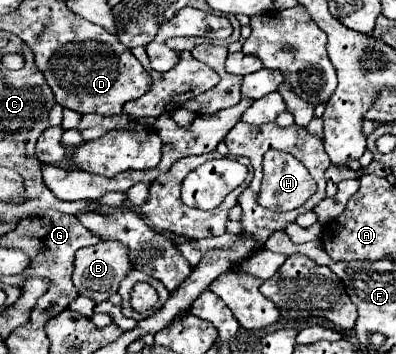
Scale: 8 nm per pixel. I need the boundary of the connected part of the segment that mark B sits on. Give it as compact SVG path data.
M119 241L97 243L87 249L79 249L75 255L73 283L85 297L105 301L117 293L121 279L131 271L127 247Z

